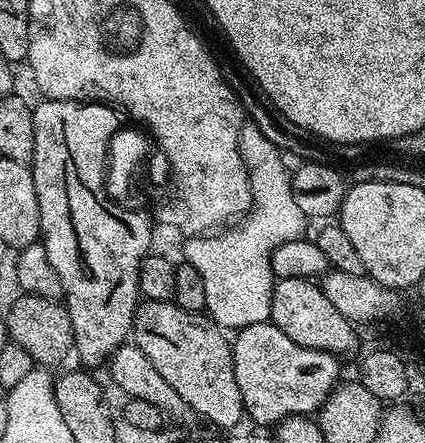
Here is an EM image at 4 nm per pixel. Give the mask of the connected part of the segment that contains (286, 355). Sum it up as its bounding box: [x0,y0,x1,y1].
[232,320,343,427]

